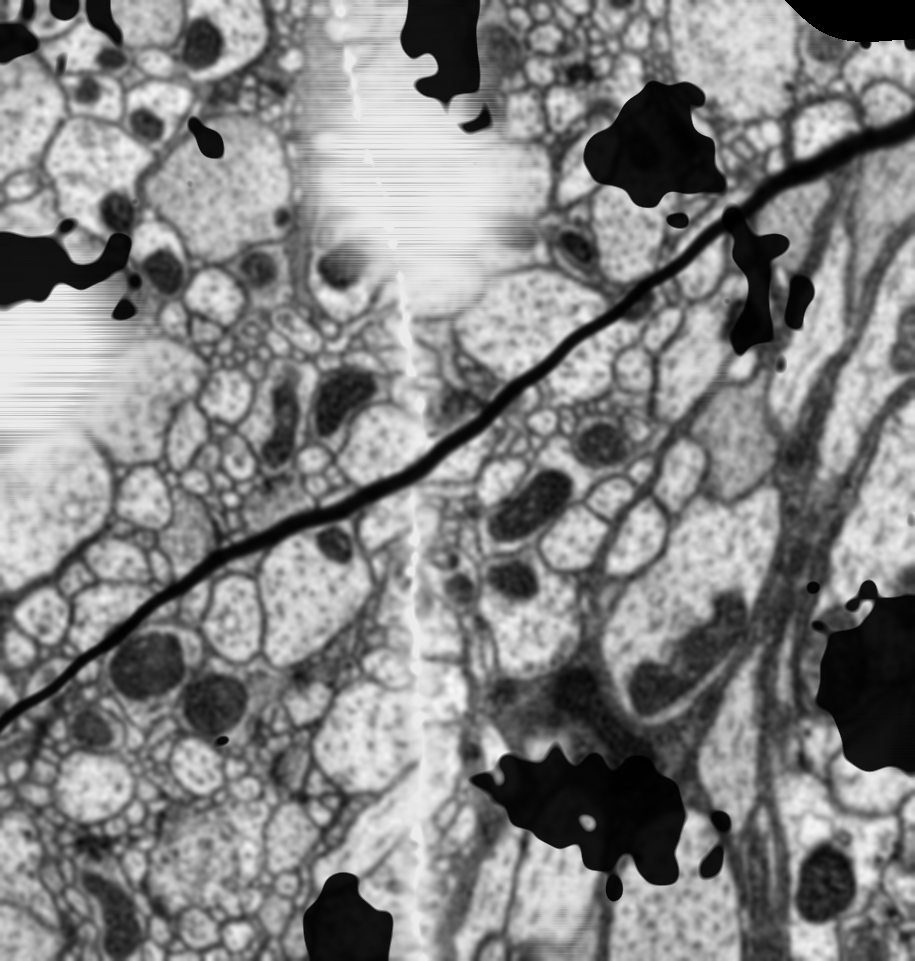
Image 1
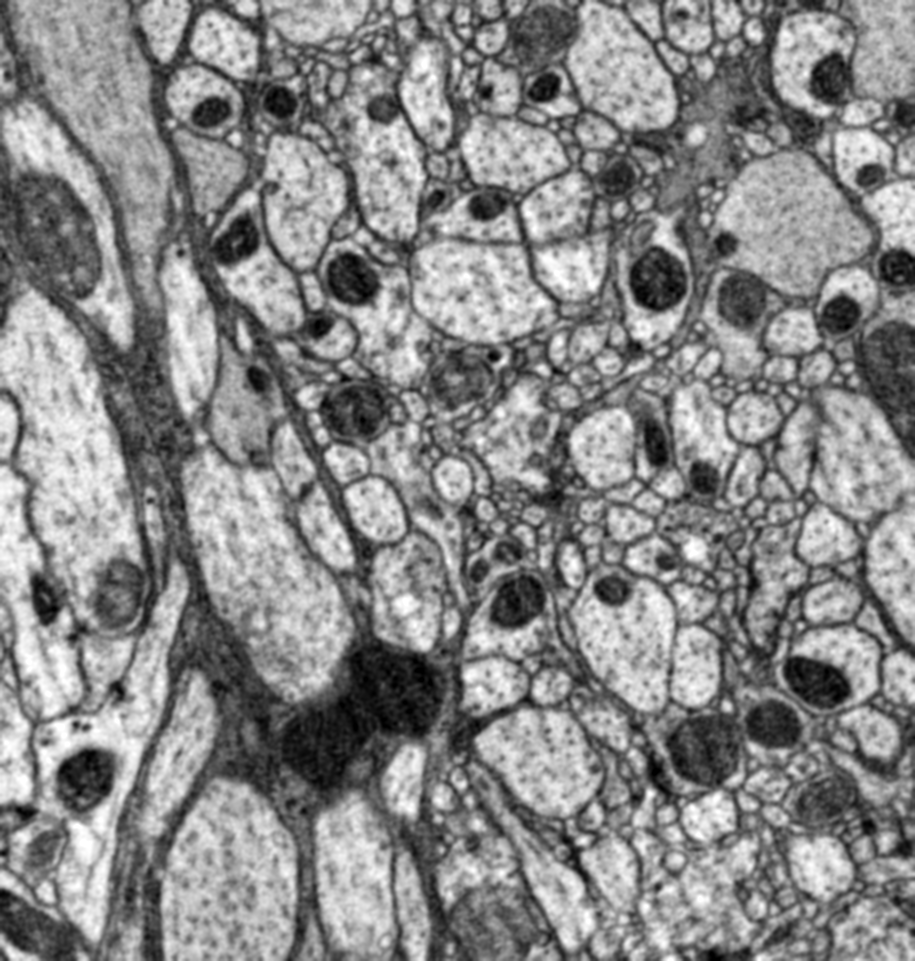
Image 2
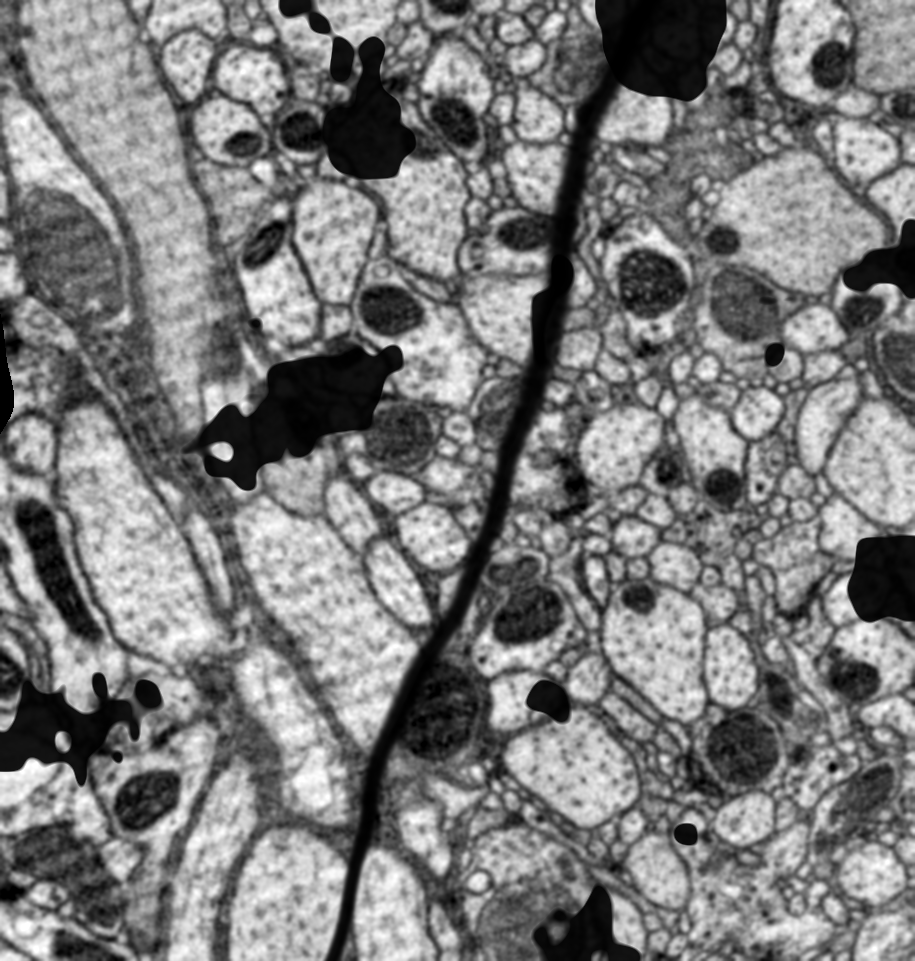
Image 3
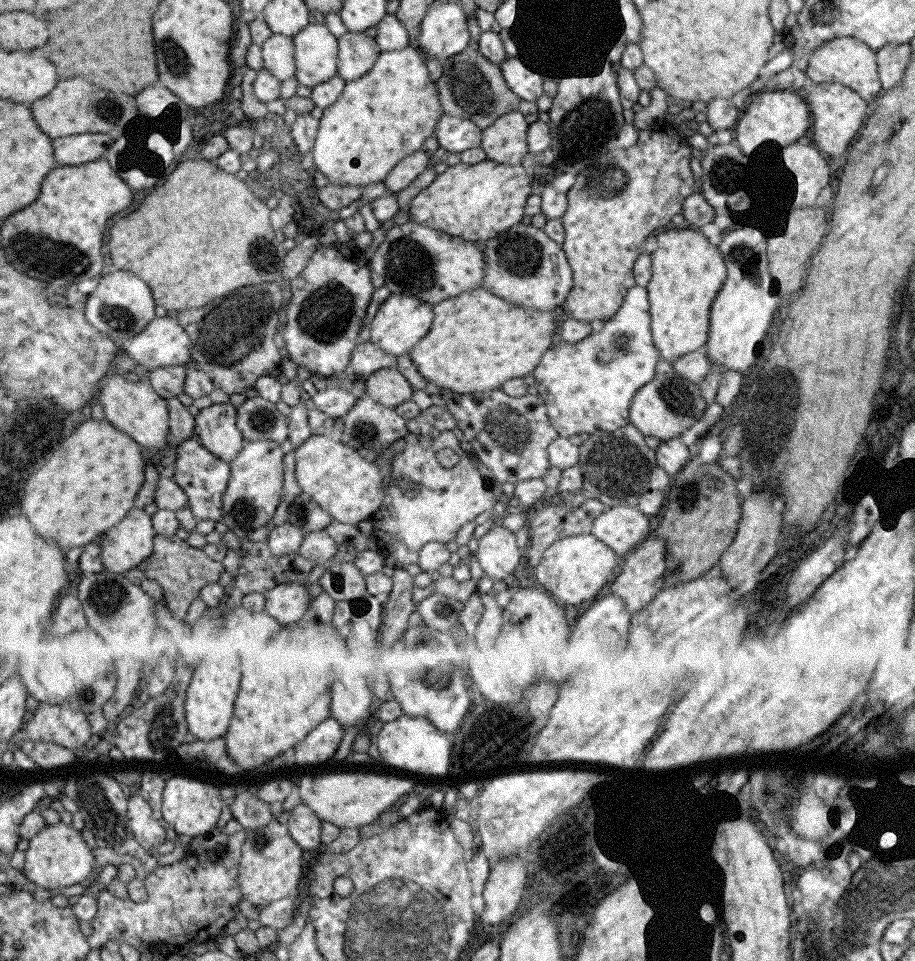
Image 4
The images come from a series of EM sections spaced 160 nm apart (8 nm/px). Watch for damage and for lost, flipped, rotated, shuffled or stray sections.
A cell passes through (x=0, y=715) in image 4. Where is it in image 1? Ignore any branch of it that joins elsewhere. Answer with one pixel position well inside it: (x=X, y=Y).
(x=43, y=614)

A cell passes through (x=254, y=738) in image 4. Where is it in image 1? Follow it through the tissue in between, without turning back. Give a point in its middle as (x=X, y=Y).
(x=311, y=583)

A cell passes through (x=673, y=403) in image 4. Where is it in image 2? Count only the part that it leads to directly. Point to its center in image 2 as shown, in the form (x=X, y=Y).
(x=328, y=337)

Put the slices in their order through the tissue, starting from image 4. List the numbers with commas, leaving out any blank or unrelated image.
4, 3, 2, 1

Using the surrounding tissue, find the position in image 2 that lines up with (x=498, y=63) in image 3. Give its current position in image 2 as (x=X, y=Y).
(x=467, y=40)

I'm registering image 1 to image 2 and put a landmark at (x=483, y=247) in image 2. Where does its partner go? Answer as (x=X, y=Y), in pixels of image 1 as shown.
(x=522, y=284)

